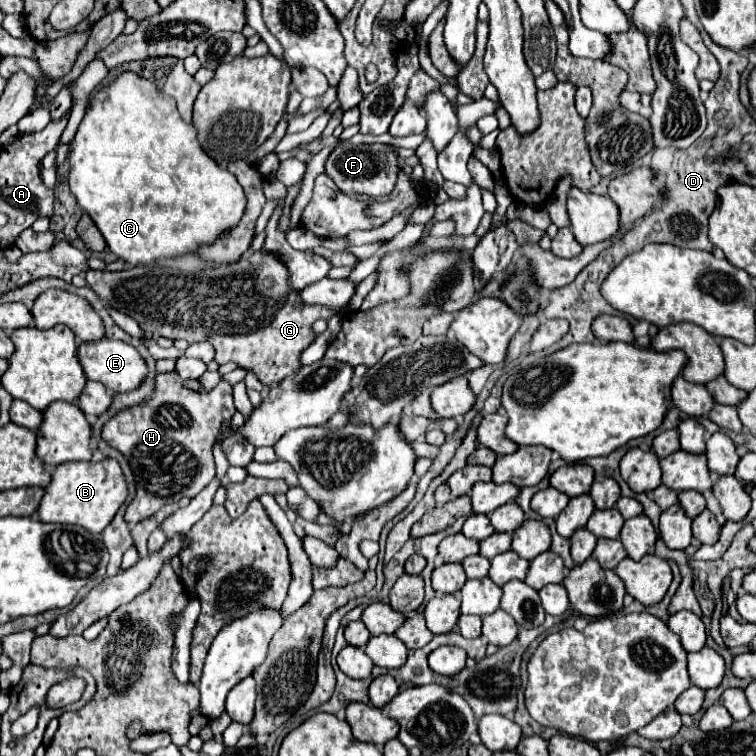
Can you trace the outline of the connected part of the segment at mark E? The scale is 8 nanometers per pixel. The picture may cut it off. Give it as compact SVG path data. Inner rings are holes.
M106 337L102 341L82 343L80 345L80 363L82 363L84 373L90 381L100 381L114 395L138 389L148 375L146 361L142 359L142 355L132 345L128 345L124 341L112 341L112 339L106 339Z

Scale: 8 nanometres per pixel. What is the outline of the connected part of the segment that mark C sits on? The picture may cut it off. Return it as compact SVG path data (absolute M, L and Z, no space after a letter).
M132 71L118 75L108 89L94 95L68 159L68 183L78 205L96 221L108 249L130 265L148 265L164 257L198 253L200 247L212 245L216 237L236 227L246 209L246 195L240 183L202 151L194 125L182 121L176 101L160 93L154 81L142 79Z

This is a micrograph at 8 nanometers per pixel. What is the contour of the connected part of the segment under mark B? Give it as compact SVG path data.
M104 459L100 463L62 463L52 471L52 483L46 487L38 517L44 523L80 525L92 533L102 533L126 497L126 477L116 459Z

